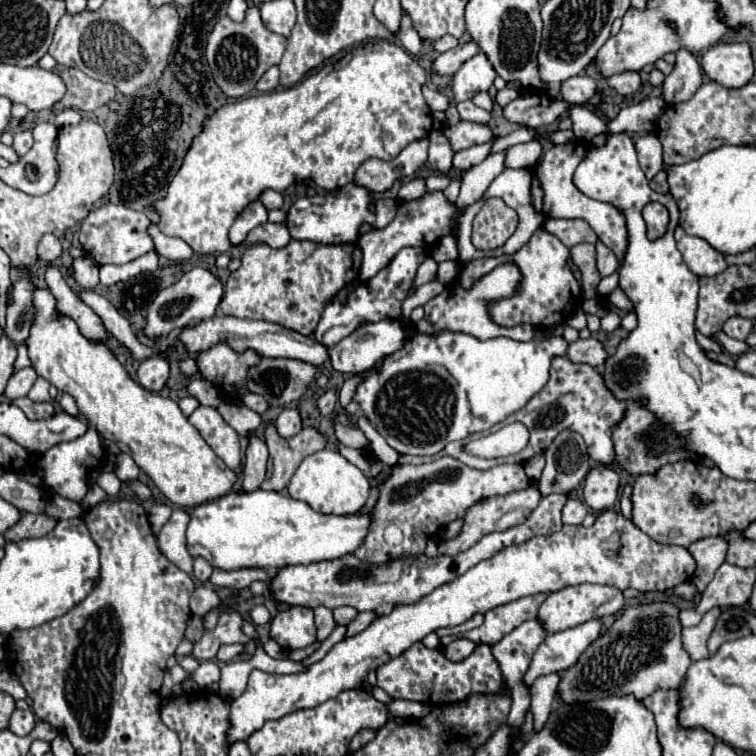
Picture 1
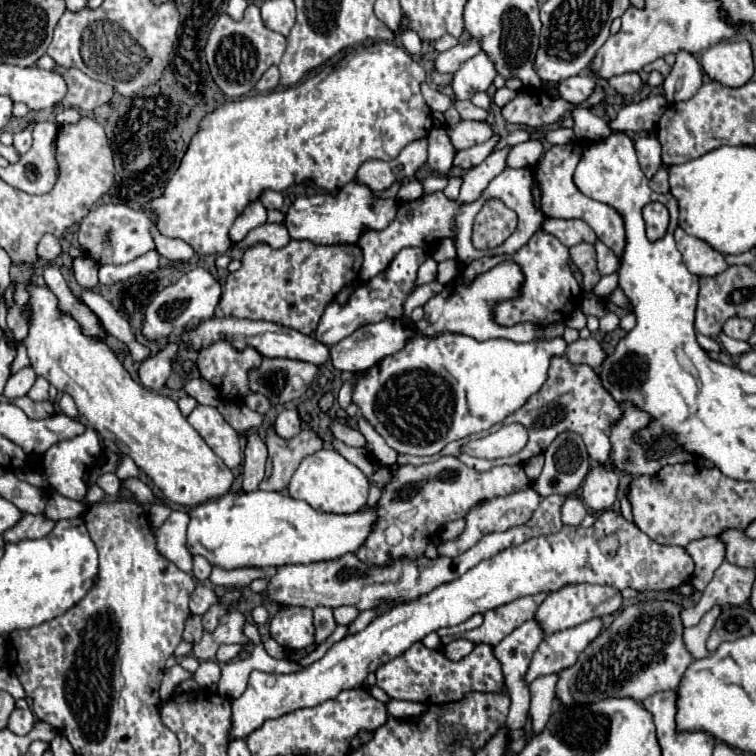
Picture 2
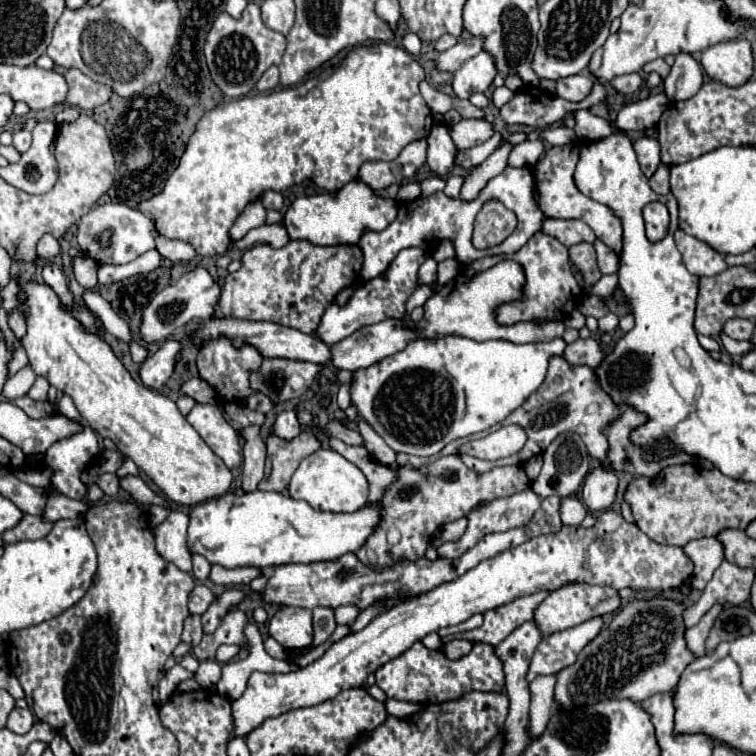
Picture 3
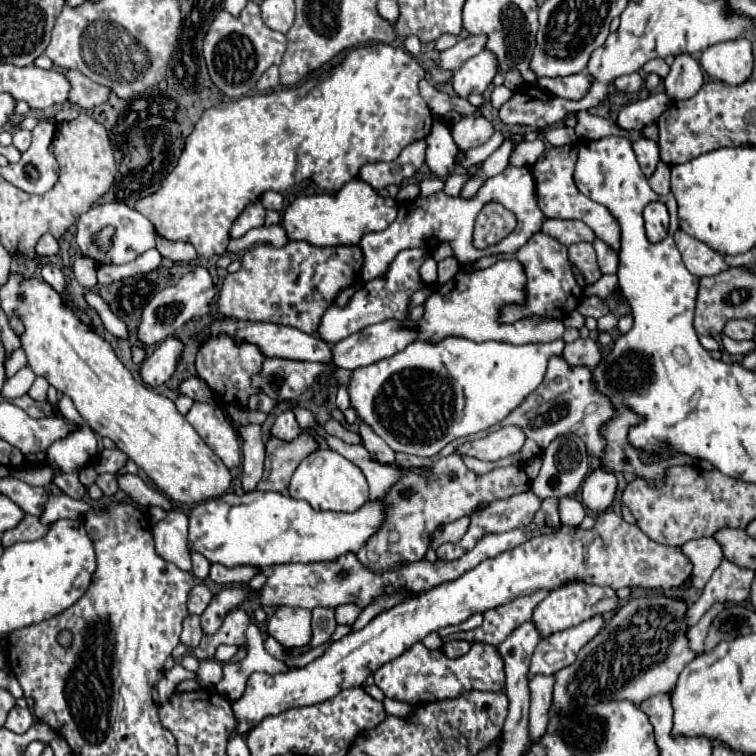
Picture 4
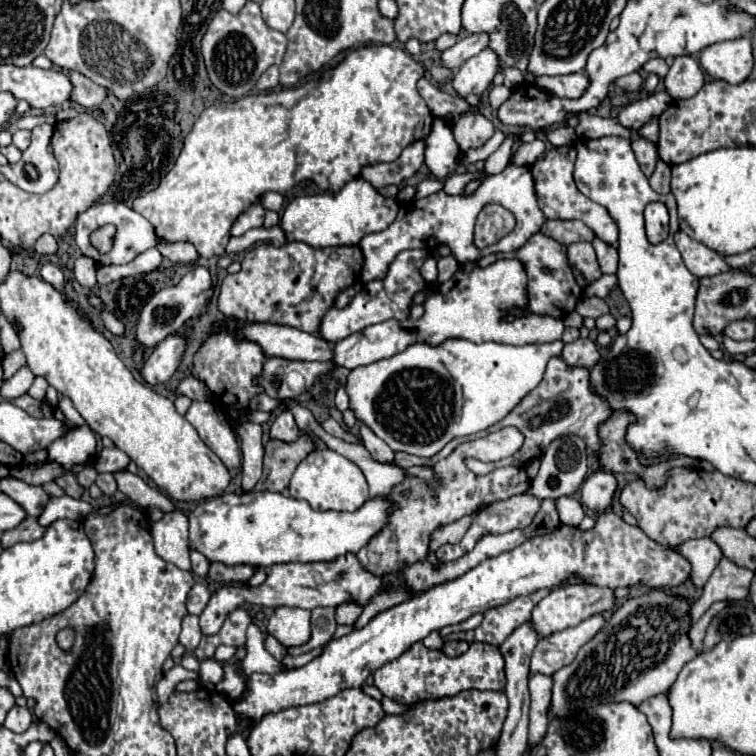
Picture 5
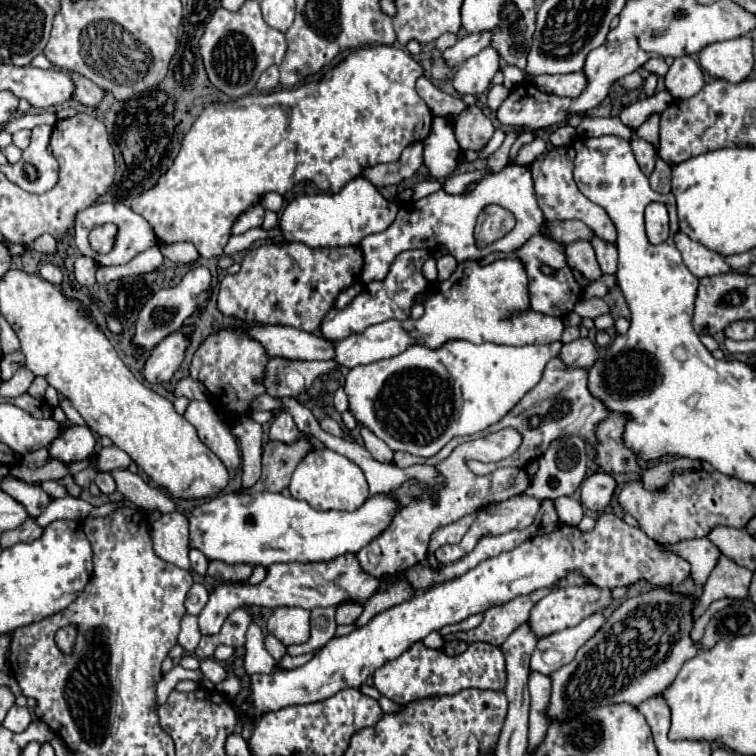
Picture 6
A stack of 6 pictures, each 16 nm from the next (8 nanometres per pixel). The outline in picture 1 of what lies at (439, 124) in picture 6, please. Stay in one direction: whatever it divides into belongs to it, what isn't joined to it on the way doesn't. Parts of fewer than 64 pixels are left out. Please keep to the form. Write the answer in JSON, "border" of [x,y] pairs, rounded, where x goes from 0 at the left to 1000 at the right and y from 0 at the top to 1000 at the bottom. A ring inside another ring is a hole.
{"border":[[[585,172],[579,175],[569,175],[569,198],[566,198],[566,214],[574,225],[590,230],[598,225],[598,196],[593,190],[593,185],[587,183]]]}

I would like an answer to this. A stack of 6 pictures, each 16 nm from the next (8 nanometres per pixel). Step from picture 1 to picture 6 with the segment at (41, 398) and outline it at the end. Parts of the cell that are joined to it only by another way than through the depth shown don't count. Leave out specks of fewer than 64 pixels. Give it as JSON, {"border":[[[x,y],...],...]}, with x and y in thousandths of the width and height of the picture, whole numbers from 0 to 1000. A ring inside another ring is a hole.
{"border":[[[48,497],[48,500],[45,500],[45,505],[42,505],[42,511],[37,513],[37,521],[40,521],[42,526],[56,529],[56,526],[58,526],[61,513],[63,513],[63,505],[61,505],[56,497]]]}

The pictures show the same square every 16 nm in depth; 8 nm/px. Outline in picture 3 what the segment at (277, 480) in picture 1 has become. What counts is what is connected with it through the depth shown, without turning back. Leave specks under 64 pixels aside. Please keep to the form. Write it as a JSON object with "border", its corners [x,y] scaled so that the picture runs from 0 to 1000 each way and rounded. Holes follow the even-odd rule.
{"border":[[[399,569],[389,582],[370,582],[362,571],[354,574],[354,614],[352,614],[352,632],[344,638],[344,648],[362,648],[373,651],[394,614],[410,603],[413,598],[423,595],[426,587],[413,569]]]}

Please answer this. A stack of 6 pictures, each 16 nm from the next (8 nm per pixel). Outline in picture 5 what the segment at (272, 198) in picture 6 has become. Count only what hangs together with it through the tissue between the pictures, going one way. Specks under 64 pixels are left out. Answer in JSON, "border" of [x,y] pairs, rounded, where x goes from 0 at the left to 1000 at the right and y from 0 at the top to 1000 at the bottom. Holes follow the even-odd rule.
{"border":[[[352,254],[352,257],[347,259],[344,270],[347,270],[352,278],[373,278],[376,262],[373,262],[368,254]]]}

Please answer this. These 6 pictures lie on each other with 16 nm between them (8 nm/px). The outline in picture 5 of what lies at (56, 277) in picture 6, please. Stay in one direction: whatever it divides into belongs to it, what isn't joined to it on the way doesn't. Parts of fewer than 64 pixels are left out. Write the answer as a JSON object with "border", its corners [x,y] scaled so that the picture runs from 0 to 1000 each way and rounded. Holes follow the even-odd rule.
{"border":[[[58,349],[56,354],[53,354],[53,365],[63,373],[63,376],[69,376],[77,386],[82,386],[85,389],[85,365],[82,365],[82,357],[74,352],[74,349]]]}

